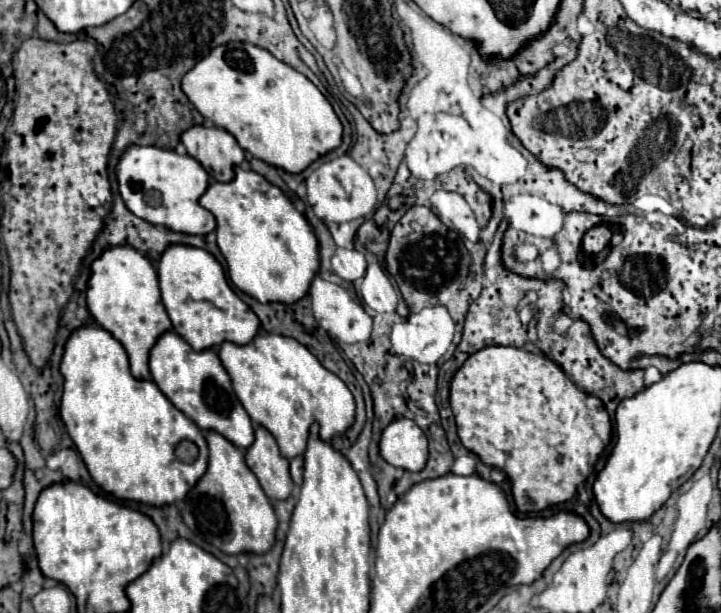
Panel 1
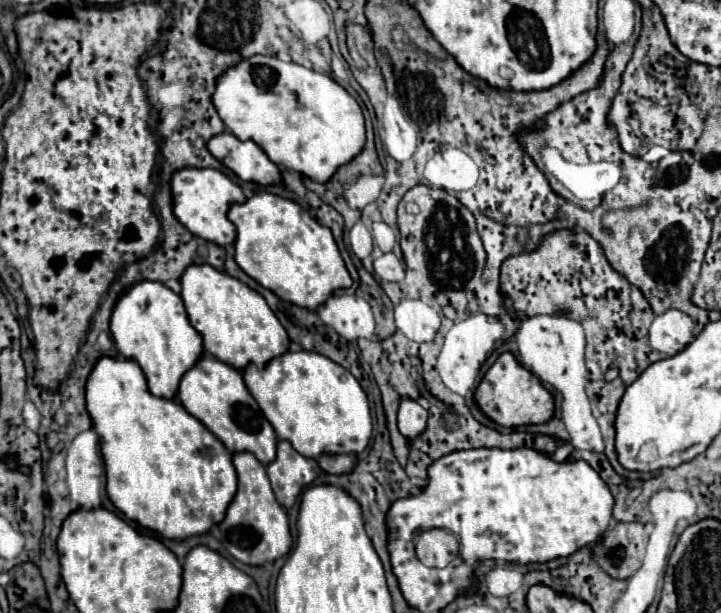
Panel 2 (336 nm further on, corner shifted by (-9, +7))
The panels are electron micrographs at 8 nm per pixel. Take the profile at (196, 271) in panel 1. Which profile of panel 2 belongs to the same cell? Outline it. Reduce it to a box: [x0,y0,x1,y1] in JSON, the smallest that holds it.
[181,265,289,371]

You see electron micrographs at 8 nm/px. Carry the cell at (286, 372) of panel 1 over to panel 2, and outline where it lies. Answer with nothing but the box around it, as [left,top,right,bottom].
[243,351,371,459]

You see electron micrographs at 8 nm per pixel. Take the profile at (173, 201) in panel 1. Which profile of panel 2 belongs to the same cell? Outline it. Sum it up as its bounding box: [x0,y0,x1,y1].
[171,169,245,247]

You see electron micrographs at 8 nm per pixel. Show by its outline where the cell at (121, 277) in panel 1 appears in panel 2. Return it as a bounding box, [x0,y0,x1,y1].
[111,281,203,399]

